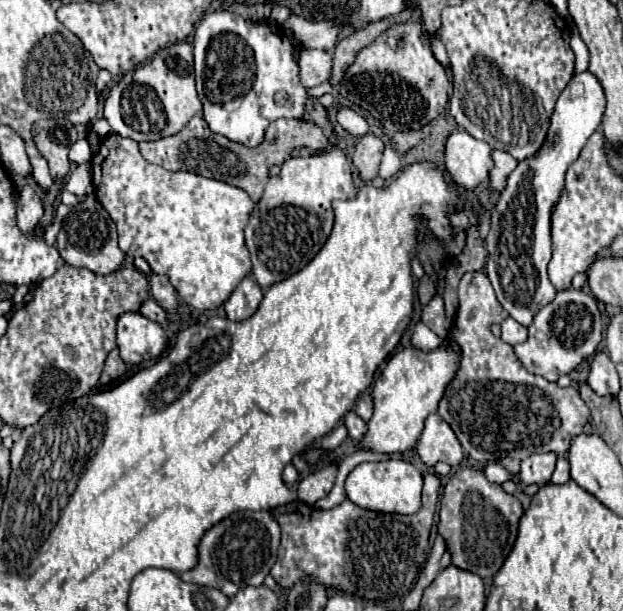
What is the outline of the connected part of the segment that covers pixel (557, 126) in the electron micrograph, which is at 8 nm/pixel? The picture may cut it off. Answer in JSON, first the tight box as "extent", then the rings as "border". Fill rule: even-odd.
{"extent":[485,72,605,326],"border":[[[591,72],[575,74],[555,104],[551,130],[543,150],[539,150],[535,158],[519,162],[507,180],[505,192],[499,196],[495,212],[491,214],[491,232],[485,238],[485,248],[489,252],[485,272],[501,306],[523,326],[531,326],[535,314],[551,304],[557,294],[547,276],[547,264],[551,260],[551,210],[563,190],[567,166],[579,156],[579,150],[585,146],[587,138],[601,126],[603,112],[605,94],[599,80]],[[571,84],[577,86],[573,96]],[[521,212],[531,214],[533,218],[521,218]]]}

